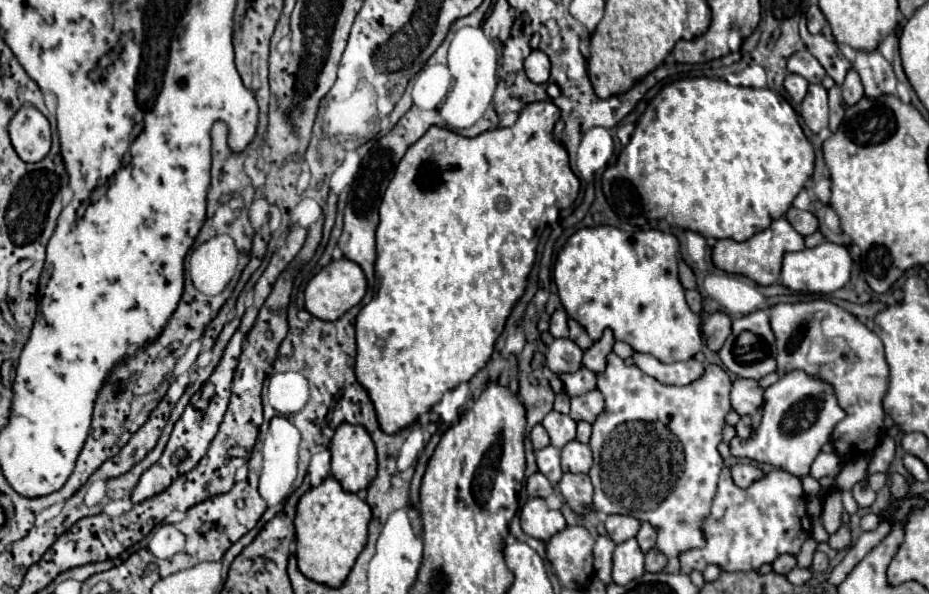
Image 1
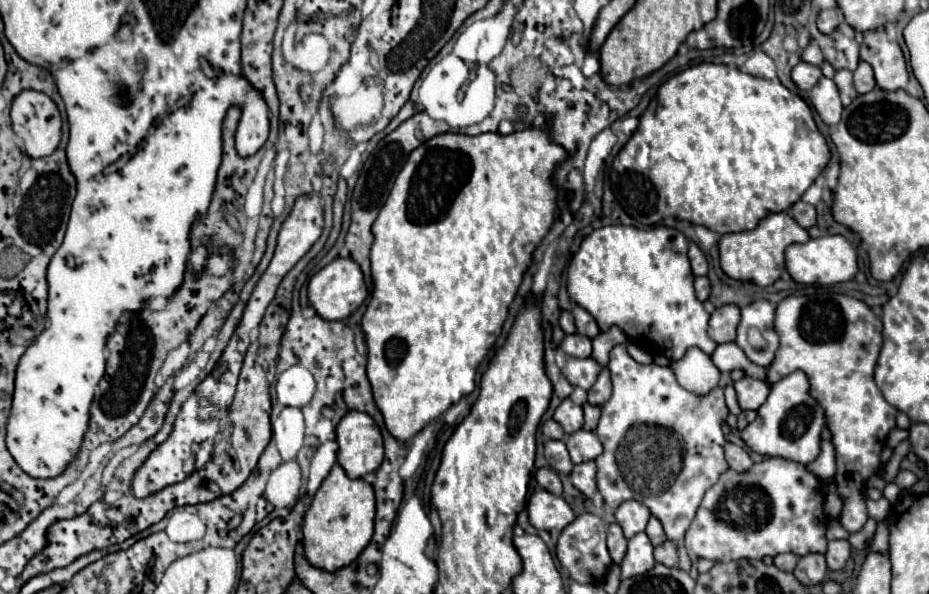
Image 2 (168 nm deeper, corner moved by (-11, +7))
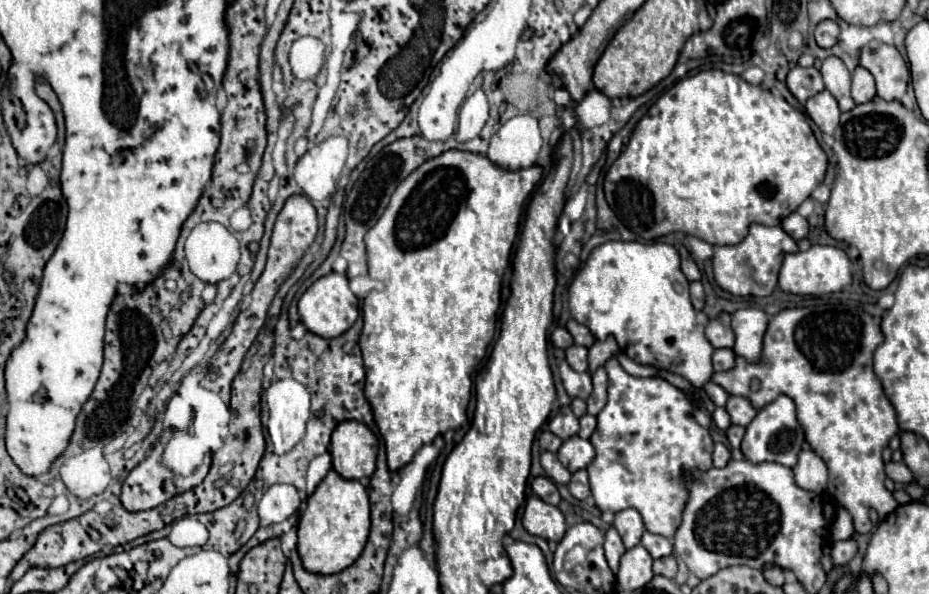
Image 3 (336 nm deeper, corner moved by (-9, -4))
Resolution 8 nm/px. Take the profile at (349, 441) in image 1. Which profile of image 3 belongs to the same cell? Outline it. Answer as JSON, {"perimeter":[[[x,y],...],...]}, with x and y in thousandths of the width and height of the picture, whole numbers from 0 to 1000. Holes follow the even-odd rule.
{"perimeter":[[[368,709],[357,726],[357,786],[370,806],[398,803],[405,786],[405,763],[407,739],[392,712]]]}

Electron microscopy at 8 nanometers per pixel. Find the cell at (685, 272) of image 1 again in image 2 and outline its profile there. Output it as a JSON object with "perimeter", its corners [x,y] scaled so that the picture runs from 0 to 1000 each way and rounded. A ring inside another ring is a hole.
{"perimeter":[[[743,407],[741,434],[743,434],[743,448],[745,448],[747,465],[760,465],[760,461],[762,461],[762,441],[760,441],[760,431],[756,428],[756,421],[753,421],[747,407]]]}

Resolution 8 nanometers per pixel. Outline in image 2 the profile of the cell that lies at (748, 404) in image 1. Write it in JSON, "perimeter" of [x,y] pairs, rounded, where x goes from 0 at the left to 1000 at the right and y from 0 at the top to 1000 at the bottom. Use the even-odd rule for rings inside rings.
{"perimeter":[[[799,636],[794,643],[790,643],[792,663],[794,663],[794,677],[799,690],[816,690],[829,660],[829,650],[820,640],[812,640],[812,636]]]}

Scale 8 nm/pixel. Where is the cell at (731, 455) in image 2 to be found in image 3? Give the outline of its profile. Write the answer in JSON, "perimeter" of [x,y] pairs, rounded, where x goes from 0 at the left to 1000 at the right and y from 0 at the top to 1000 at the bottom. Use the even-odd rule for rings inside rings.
{"perimeter":[[[769,746],[769,763],[766,763],[766,779],[769,786],[779,786],[784,776],[786,776],[786,759],[781,749],[777,746]]]}

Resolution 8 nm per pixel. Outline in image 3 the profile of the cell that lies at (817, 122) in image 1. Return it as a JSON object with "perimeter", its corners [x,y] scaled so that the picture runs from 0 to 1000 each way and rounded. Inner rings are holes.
{"perimeter":[[[883,153],[881,160],[872,163],[868,170],[868,190],[889,227],[896,227],[898,217],[902,214],[904,184],[902,184],[900,167],[893,160],[893,153]]]}

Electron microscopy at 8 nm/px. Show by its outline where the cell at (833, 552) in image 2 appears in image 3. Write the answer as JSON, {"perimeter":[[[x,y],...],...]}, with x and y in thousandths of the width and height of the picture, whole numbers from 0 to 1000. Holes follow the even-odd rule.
{"perimeter":[[[911,907],[911,911],[900,911],[896,918],[896,944],[898,951],[911,951],[915,948],[915,941],[921,934],[924,918],[919,907]]]}

